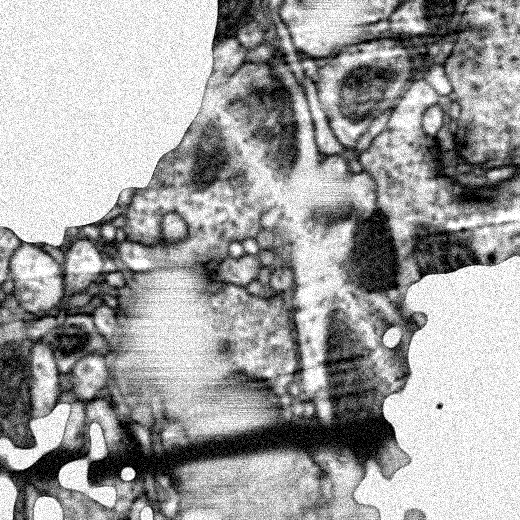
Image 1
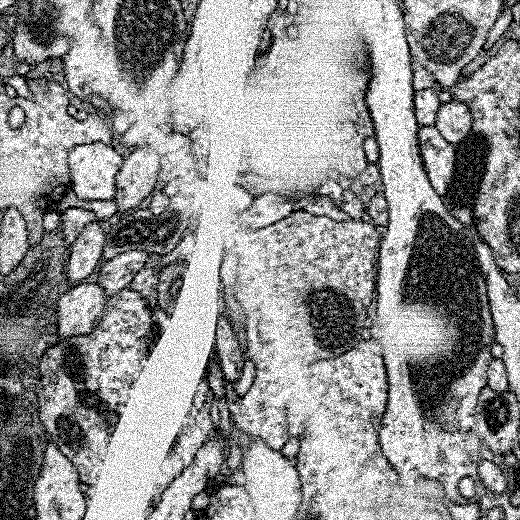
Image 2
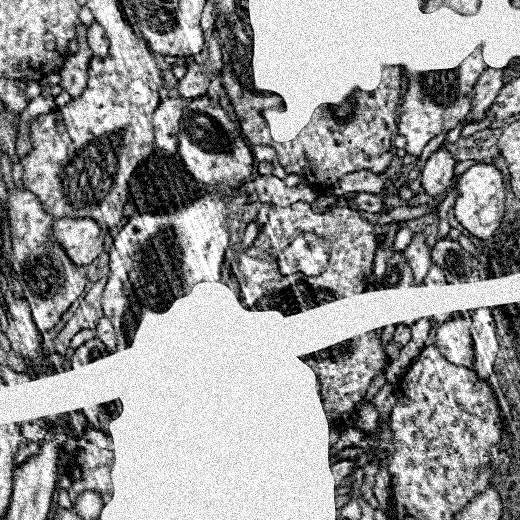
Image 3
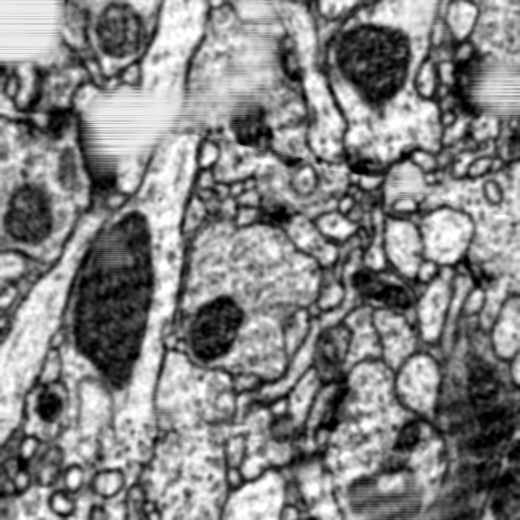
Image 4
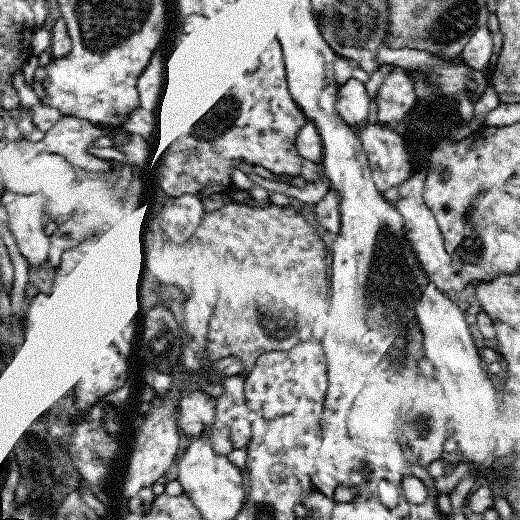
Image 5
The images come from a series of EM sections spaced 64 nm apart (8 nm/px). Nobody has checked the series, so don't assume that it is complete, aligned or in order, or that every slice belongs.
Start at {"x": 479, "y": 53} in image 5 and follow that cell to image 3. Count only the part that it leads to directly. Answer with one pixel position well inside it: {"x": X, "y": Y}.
{"x": 97, "y": 42}

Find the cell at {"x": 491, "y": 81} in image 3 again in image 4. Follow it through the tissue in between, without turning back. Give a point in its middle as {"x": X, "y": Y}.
{"x": 426, "y": 84}

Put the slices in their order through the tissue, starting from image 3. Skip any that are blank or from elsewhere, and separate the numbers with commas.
3, 1, 2, 4, 5

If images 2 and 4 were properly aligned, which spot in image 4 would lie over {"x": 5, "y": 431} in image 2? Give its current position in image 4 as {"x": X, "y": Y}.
{"x": 476, "y": 508}

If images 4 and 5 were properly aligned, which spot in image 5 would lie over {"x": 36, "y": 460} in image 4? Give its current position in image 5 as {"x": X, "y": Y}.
{"x": 431, "y": 480}

